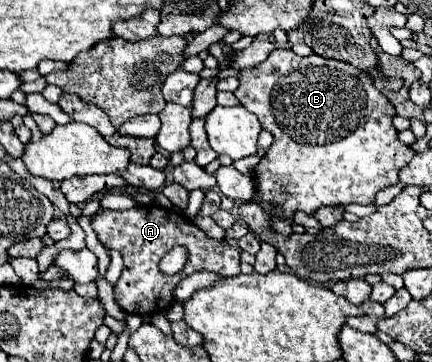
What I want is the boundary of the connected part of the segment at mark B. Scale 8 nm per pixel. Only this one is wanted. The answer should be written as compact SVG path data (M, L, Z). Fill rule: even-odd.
M278 48L262 64L240 70L238 80L240 86L234 96L248 112L256 114L262 128L274 136L274 142L260 160L254 176L256 190L262 194L262 208L274 216L272 224L282 234L292 232L290 224L296 210L312 214L320 206L340 206L352 202L372 204L380 190L398 184L398 172L414 156L412 148L398 140L398 132L390 122L394 116L394 106L374 88L372 78L364 70L358 70L346 62L316 54L300 58L292 50ZM276 204L284 208L286 218L278 218L278 214L272 212Z

